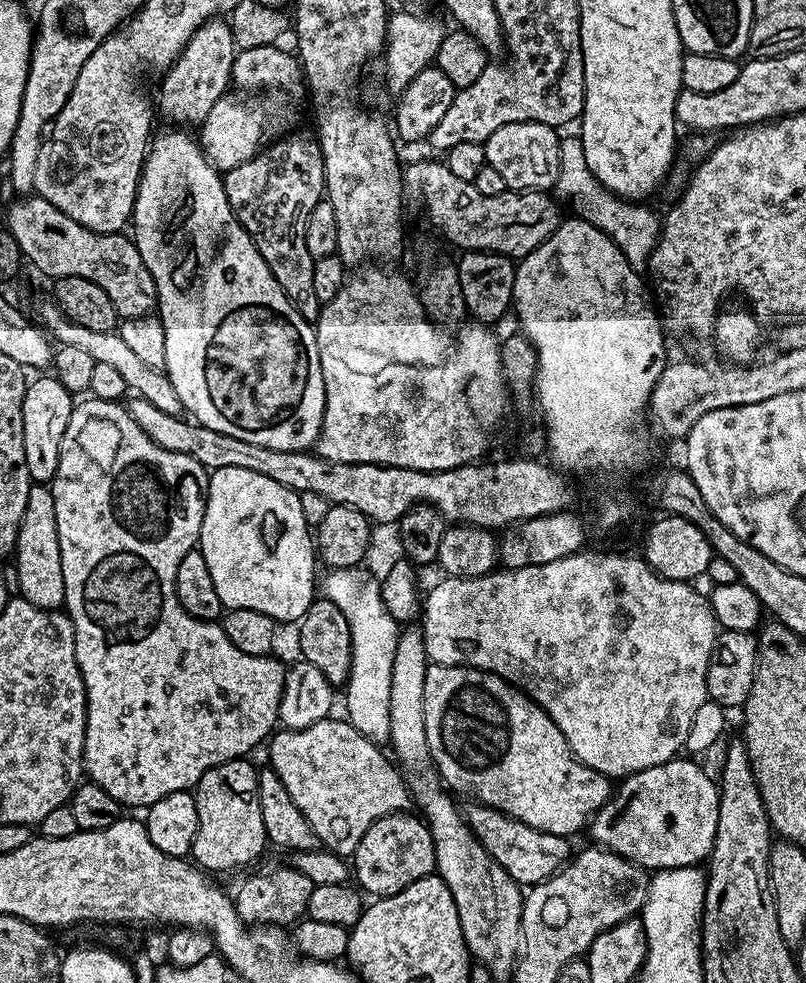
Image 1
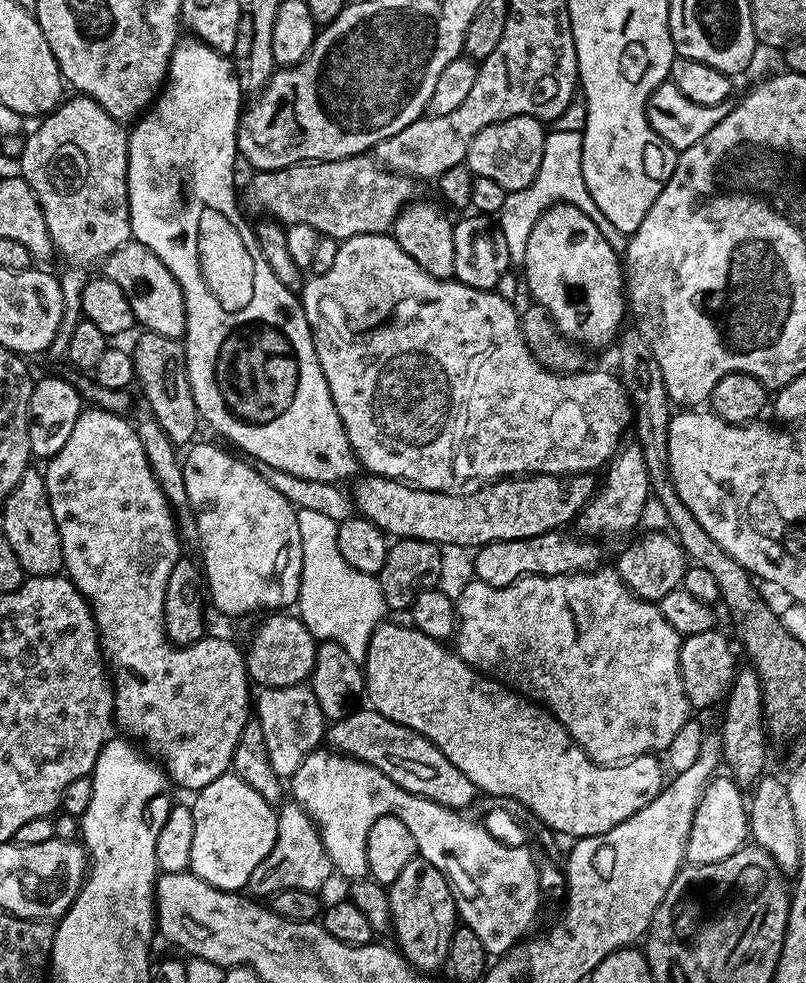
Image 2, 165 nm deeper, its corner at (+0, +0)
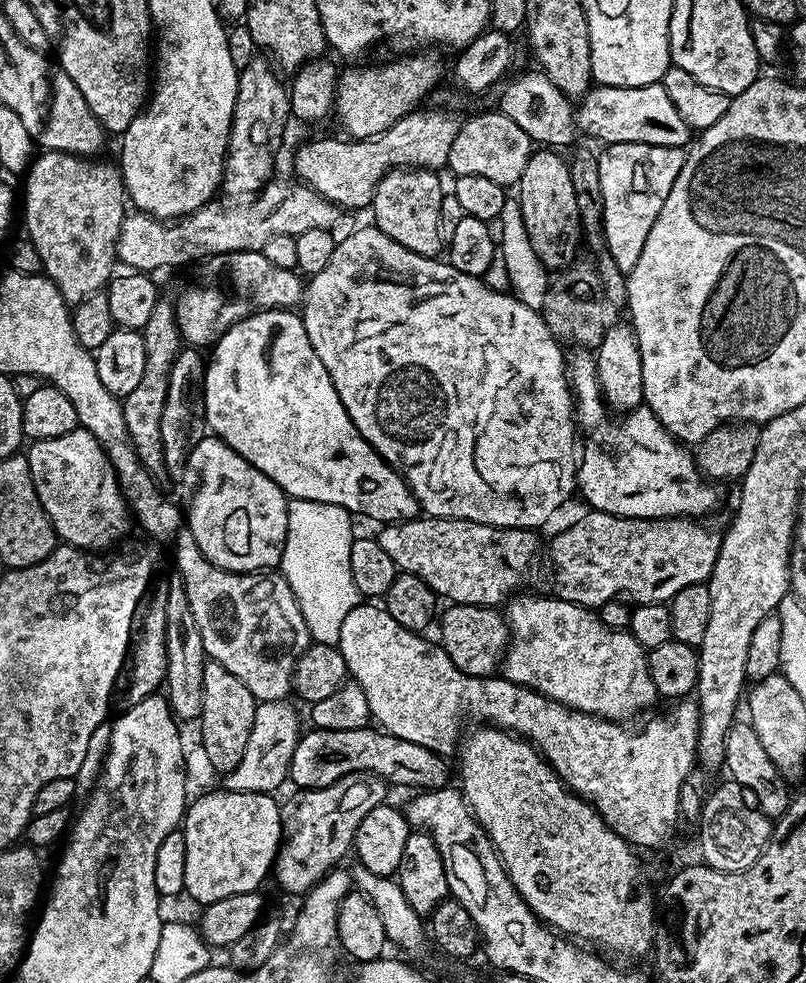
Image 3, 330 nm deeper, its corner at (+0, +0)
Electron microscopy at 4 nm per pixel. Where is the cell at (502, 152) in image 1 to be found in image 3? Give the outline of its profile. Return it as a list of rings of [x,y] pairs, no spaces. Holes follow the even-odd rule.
[[[492,110],[461,123],[458,138],[454,138],[454,146],[450,146],[447,171],[452,172],[453,177],[482,174],[482,178],[490,178],[490,182],[516,186],[519,185],[522,170],[526,170],[526,162],[533,151],[534,141],[526,134],[526,130],[510,122],[510,118],[503,116],[499,110]]]

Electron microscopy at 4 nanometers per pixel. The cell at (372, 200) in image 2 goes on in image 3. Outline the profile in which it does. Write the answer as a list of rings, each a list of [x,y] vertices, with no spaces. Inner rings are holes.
[[[273,178],[251,197],[247,202],[224,202],[216,204],[209,202],[196,212],[174,220],[157,220],[146,212],[132,210],[125,215],[122,230],[118,234],[116,243],[116,258],[123,267],[145,274],[156,274],[159,268],[180,268],[183,264],[195,265],[203,262],[210,256],[221,256],[227,252],[259,252],[270,242],[270,238],[279,236],[297,236],[306,234],[306,230],[335,229],[336,219],[342,216],[341,209],[337,208],[326,198],[322,198],[307,184],[295,179],[279,180]]]

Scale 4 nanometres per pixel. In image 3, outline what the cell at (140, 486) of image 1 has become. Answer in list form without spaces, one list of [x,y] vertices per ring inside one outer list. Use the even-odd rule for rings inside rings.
[[[83,427],[70,430],[66,438],[43,441],[34,452],[42,498],[58,522],[61,537],[71,547],[100,550],[120,536],[130,524],[130,509],[120,490],[116,470],[98,438]]]

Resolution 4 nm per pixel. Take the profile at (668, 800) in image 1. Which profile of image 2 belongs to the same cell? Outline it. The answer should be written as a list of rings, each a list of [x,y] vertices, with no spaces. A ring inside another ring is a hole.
[[[717,774],[713,776],[712,781],[706,786],[706,790],[702,794],[702,802],[698,802],[698,810],[694,814],[690,838],[684,851],[685,861],[688,864],[722,862],[722,858],[730,858],[730,854],[743,848],[749,836],[748,806],[745,793],[731,775]]]

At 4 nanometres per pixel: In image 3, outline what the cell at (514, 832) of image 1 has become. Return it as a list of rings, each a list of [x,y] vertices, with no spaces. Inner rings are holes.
[[[376,726],[358,730],[312,728],[301,735],[288,774],[291,783],[296,783],[295,787],[300,790],[325,788],[357,774],[381,776],[392,786],[409,784],[412,790],[431,790],[449,783],[448,763],[440,753],[406,742]]]

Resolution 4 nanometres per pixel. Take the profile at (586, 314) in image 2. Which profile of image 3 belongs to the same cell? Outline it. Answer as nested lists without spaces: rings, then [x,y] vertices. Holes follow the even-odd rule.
[[[533,151],[526,162],[526,170],[522,170],[522,178],[518,185],[520,223],[526,230],[537,261],[548,270],[559,270],[571,264],[577,255],[576,240],[578,244],[582,236],[578,201],[574,199],[574,185],[570,182],[568,160],[556,152],[559,151]]]

